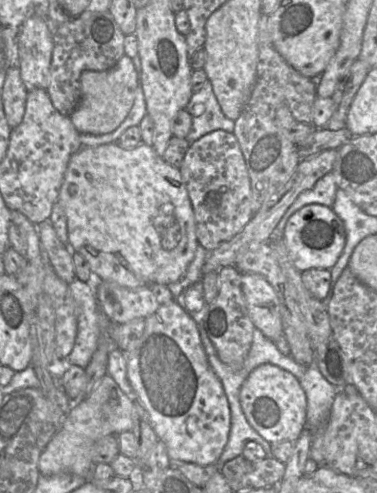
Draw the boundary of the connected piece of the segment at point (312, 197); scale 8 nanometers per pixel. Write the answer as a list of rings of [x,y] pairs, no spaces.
[[[330,171],[317,180],[312,188],[300,193],[283,215],[282,222],[278,227],[278,239],[276,240],[282,239],[288,219],[303,206],[315,203],[332,207],[335,201],[337,188],[334,175]]]

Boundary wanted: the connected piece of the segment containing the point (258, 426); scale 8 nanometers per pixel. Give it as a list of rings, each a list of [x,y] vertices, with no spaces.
[[[262,364],[248,375],[240,389],[240,403],[249,424],[270,443],[295,442],[306,427],[307,398],[298,379],[273,364]]]

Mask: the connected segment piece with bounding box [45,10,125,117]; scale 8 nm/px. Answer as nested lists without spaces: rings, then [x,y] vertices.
[[[85,10],[78,17],[55,24],[45,20],[53,39],[53,51],[46,89],[52,105],[62,115],[70,117],[81,99],[80,76],[83,71],[106,71],[124,56],[125,35],[108,11]]]

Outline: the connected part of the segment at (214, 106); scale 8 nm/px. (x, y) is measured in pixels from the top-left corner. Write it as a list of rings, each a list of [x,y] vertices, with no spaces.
[[[208,79],[200,91],[192,93],[185,110],[192,115],[194,105],[198,103],[203,103],[206,110],[203,114],[192,117],[192,127],[186,137],[189,143],[193,143],[202,136],[215,130],[233,132],[235,121],[228,119],[223,114],[213,92],[212,84]]]

